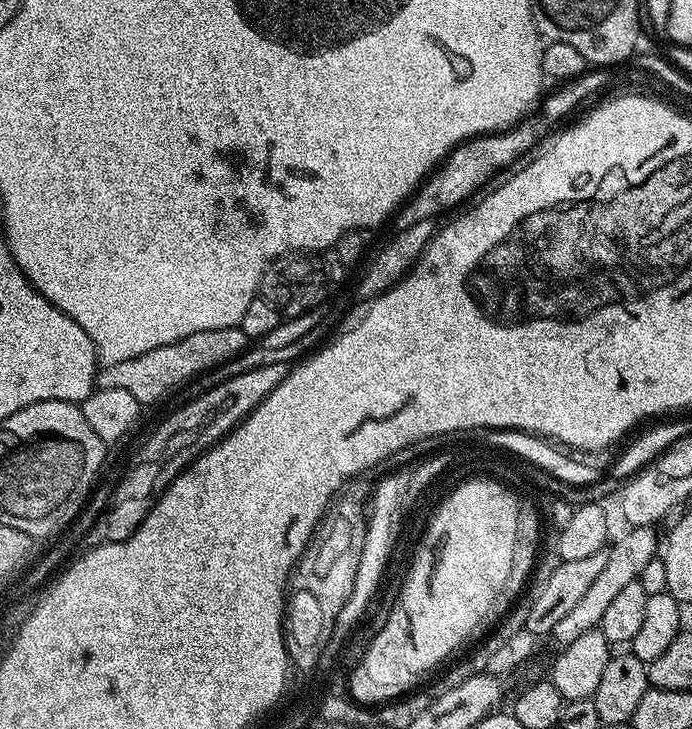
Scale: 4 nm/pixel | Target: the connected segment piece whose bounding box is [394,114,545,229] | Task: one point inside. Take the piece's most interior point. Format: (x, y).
(470, 166)

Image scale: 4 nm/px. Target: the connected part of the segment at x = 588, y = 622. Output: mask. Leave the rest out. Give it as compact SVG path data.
M629 527L627 531L628 533L626 533L616 545L613 543L611 547L607 549L608 557L606 558L606 566L599 572L598 578L592 583L590 590L586 590L586 595L576 603L574 610L570 610L570 614L566 614L566 618L561 618L560 621L558 621L558 626L554 626L554 630L550 636L551 639L557 640L557 645L563 646L570 642L575 642L581 634L586 634L592 628L599 628L602 622L602 614L606 614L606 609L610 607L610 601L614 599L629 582L640 579L642 569L646 567L646 562L657 559L657 529L655 527Z

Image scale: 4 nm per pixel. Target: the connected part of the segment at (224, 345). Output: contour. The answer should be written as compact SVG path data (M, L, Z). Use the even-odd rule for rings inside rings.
M239 326L218 330L198 330L198 334L190 334L178 342L170 342L154 350L138 352L134 358L126 358L126 362L103 365L96 373L96 388L126 390L129 394L134 394L134 398L141 406L156 404L163 396L171 397L196 377L243 357L249 344L248 335Z

